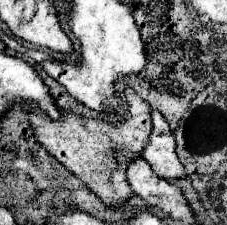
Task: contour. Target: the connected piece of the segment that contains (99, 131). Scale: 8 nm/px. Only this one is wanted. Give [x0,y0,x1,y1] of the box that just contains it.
[28,88,152,208]

